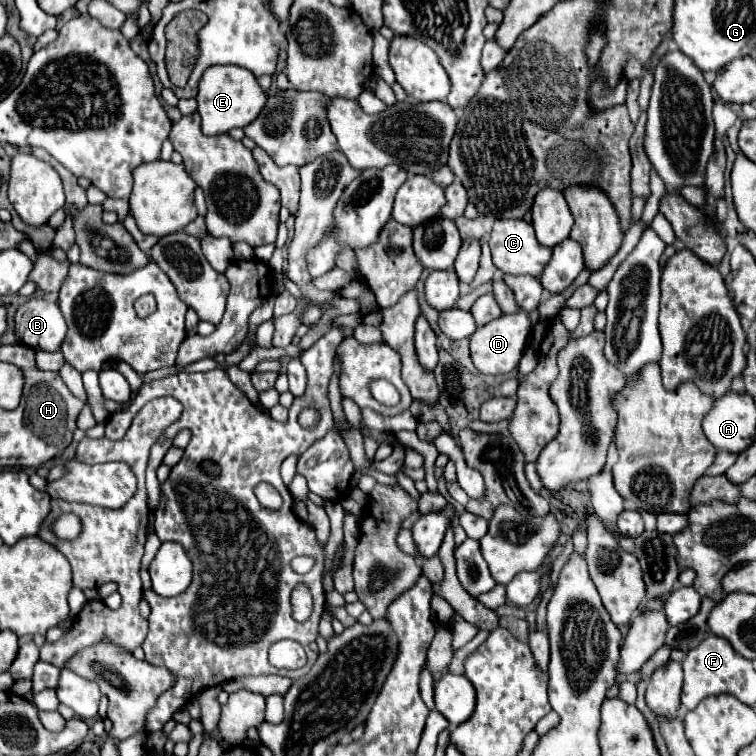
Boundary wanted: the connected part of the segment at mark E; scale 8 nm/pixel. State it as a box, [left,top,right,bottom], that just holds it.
[197,66,267,136]

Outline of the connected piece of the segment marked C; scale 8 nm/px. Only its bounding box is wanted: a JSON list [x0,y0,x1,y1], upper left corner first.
[489,220,551,276]

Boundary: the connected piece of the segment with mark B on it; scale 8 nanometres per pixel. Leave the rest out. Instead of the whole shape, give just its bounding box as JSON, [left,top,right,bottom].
[15,296,67,350]

